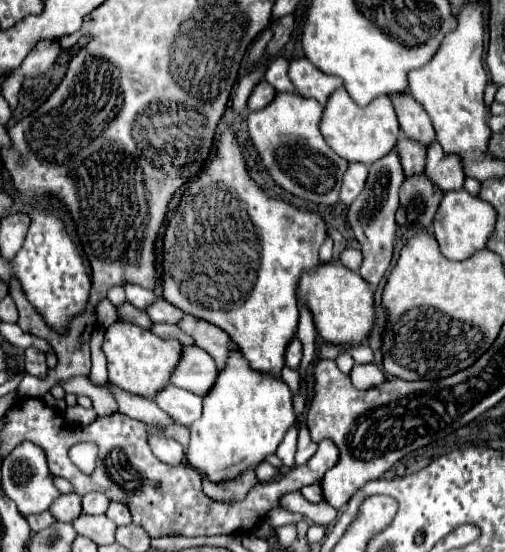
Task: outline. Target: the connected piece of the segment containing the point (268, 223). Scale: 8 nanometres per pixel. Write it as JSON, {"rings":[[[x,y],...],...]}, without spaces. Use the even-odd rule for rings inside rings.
{"rings":[[[224,132],[220,136],[218,148],[214,152],[214,156],[208,160],[206,168],[188,182],[186,186],[186,194],[182,196],[182,202],[176,210],[176,214],[172,216],[166,236],[164,236],[164,298],[174,304],[176,308],[180,308],[184,314],[192,314],[196,318],[202,318],[210,324],[216,324],[218,328],[226,330],[230,334],[230,338],[234,340],[234,344],[238,346],[238,350],[244,354],[244,358],[248,360],[248,364],[252,366],[252,370],[258,370],[262,374],[272,374],[272,376],[280,376],[282,368],[284,368],[284,354],[286,354],[286,346],[290,344],[290,340],[296,336],[296,328],[298,328],[298,282],[304,270],[312,270],[318,266],[318,250],[322,246],[322,242],[326,240],[328,232],[326,232],[326,224],[320,216],[312,214],[312,212],[302,212],[286,202],[268,198],[248,176],[246,164],[244,164],[244,156],[242,150],[238,146],[238,140],[232,132]]]}

